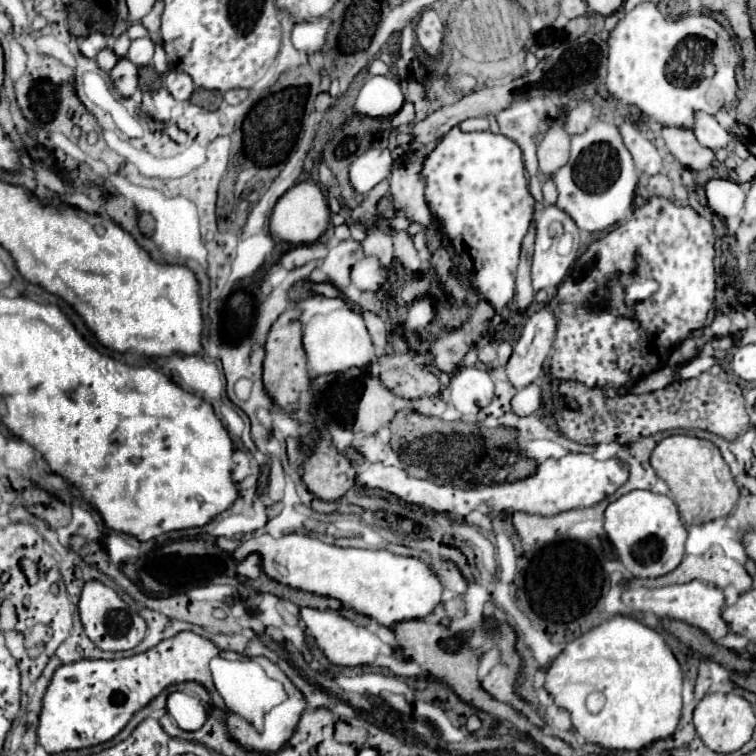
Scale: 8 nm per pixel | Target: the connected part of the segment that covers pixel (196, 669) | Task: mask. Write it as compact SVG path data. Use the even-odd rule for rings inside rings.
M181 631L175 637L159 641L153 649L127 659L81 659L61 665L53 673L43 697L37 727L39 745L53 755L105 743L113 739L139 709L157 697L161 689L173 683L199 681L209 693L217 693L209 671L209 661L217 655L237 659L237 653L221 651L213 641L193 631Z

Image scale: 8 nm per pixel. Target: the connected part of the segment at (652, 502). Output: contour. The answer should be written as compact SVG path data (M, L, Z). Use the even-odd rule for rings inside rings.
M631 491L613 501L605 511L605 533L611 539L619 561L635 577L659 577L673 571L685 555L687 529L673 499L651 491Z

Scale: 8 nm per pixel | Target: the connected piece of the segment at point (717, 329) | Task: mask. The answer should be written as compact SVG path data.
M715 313L713 321L711 321L711 331L713 331L717 337L729 335L729 333L731 333L731 319L729 319L725 313Z

